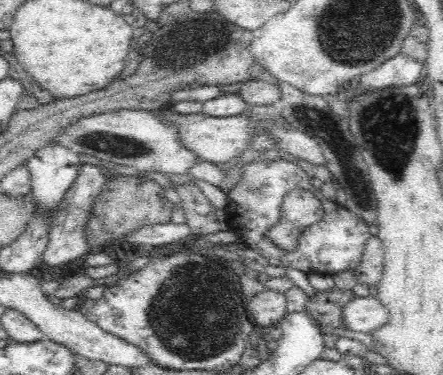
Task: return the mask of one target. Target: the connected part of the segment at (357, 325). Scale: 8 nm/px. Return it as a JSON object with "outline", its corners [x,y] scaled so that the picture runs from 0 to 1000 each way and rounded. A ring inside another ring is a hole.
{"outline":[[[847,789],[801,792],[772,827],[777,875],[835,885],[865,869],[876,851],[871,821]]]}

